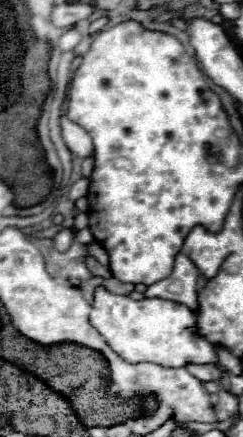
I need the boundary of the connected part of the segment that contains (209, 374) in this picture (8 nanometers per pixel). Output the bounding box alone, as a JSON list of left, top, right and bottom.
[185,362,221,382]

